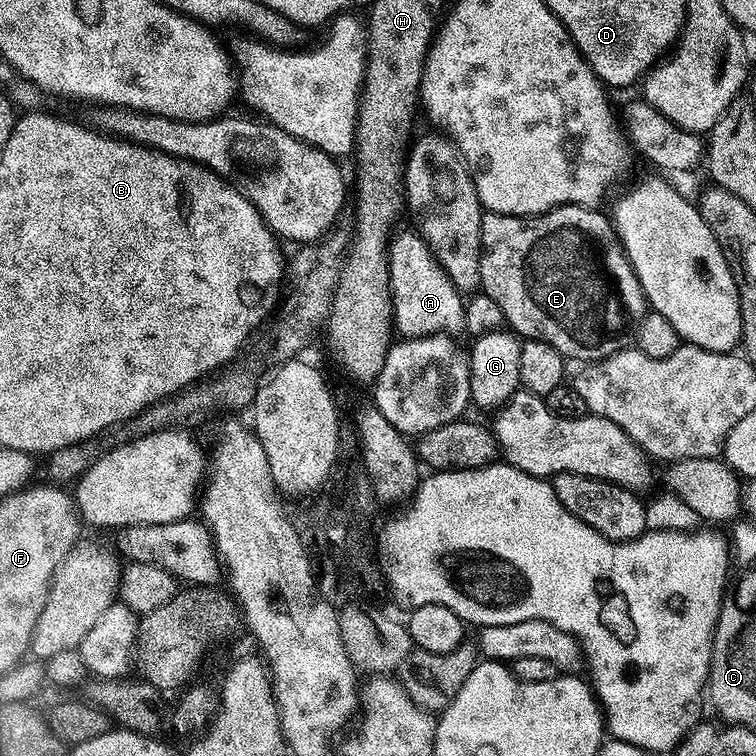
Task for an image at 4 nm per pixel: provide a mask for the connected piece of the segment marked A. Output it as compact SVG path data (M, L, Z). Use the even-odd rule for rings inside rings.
M397 231L388 245L388 281L392 291L392 323L395 331L404 338L438 335L456 338L464 332L465 297L448 281L448 276L433 259L424 240L415 231L407 231Z

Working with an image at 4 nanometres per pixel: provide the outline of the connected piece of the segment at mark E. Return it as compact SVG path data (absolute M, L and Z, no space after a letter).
M563 204L560 208L551 208L537 216L503 216L497 212L488 212L480 217L480 288L483 295L494 298L504 315L504 323L517 337L526 340L541 340L554 350L558 350L569 361L591 362L612 356L633 343L636 328L646 311L644 291L632 269L630 258L624 253L624 244L616 233L613 221L595 207L578 204Z

